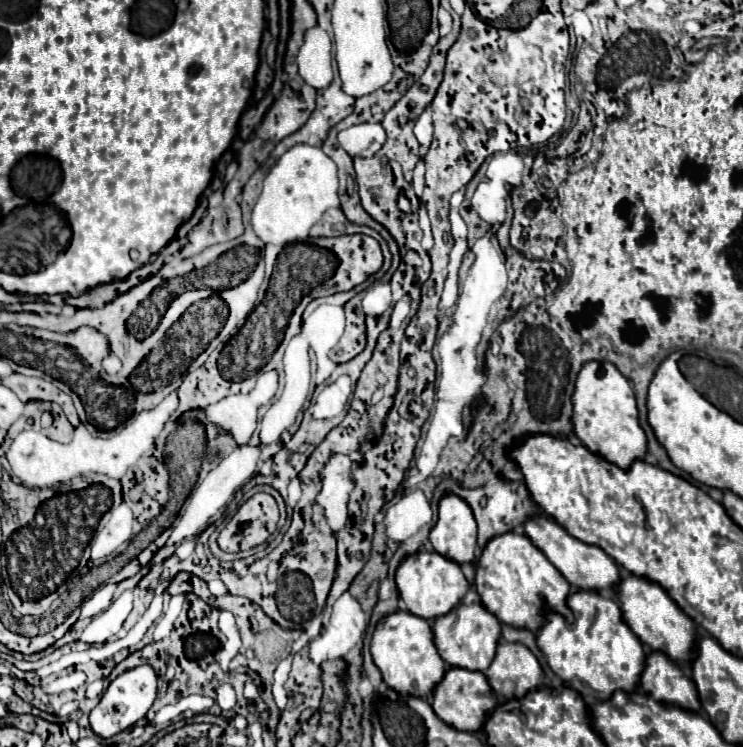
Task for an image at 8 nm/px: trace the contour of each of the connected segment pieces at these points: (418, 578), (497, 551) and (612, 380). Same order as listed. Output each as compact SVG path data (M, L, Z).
M419 550L415 554L409 554L395 572L395 584L401 600L405 602L405 608L411 614L427 620L447 614L451 608L455 608L461 602L461 598L469 590L469 582L465 580L459 564L441 556L439 552L429 552L429 550Z
M505 532L485 544L475 566L475 588L483 606L501 622L515 628L529 628L535 632L543 624L543 606L559 610L569 622L573 618L565 604L569 582L555 566L551 566L551 562L547 562L539 548L527 542L527 536L523 534Z
M603 360L585 362L575 378L575 394L573 402L573 426L577 438L583 446L607 462L615 462L615 466L627 470L631 462L645 456L647 438L639 426L639 414L635 406L635 396L629 386L629 380L617 370L615 364Z

